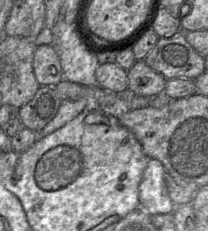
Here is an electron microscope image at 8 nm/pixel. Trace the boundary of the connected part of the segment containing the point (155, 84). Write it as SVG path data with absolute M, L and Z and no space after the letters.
M136 61L128 73L128 90L139 96L157 97L164 94L167 80L144 61Z

